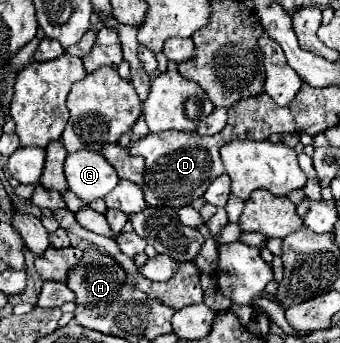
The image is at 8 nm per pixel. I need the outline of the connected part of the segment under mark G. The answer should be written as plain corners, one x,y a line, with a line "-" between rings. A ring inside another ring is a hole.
76,151
66,157
64,175
72,193
84,203
102,199
118,185
114,167
96,151

